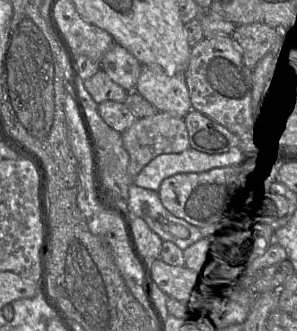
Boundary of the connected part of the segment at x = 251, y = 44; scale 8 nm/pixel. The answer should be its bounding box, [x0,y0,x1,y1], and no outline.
[232,23,276,70]

